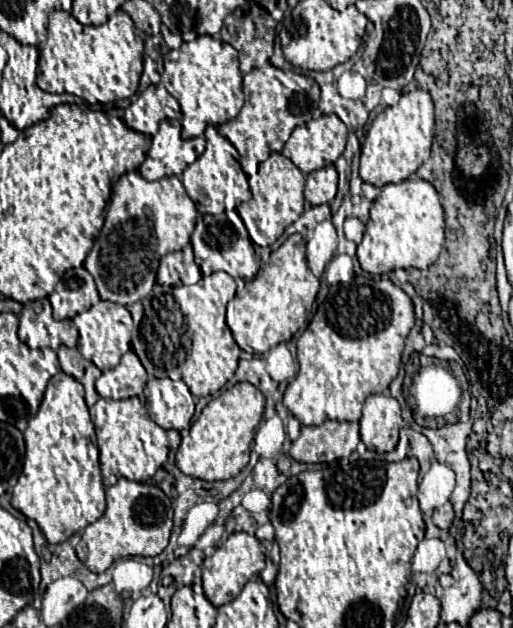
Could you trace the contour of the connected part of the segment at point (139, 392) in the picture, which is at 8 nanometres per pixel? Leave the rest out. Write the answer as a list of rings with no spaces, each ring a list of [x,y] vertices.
[[[134,351],[122,355],[122,361],[114,369],[104,369],[100,379],[95,382],[95,389],[100,397],[108,399],[128,399],[139,397],[144,400],[143,390],[146,385],[146,369]]]

